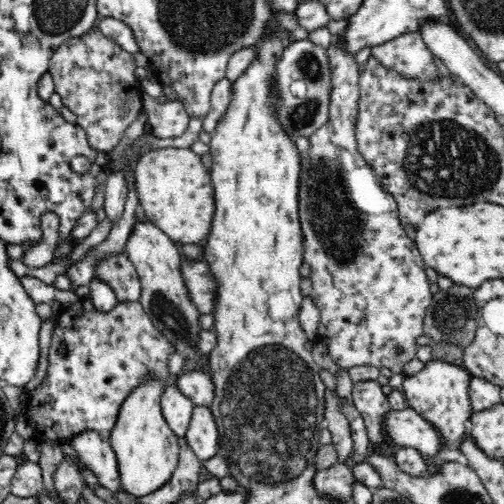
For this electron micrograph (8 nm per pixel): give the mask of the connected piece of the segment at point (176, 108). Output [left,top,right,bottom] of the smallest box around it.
[142,91,190,138]

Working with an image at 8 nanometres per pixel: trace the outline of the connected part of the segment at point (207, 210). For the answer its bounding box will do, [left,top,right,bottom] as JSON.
[135,148,215,246]

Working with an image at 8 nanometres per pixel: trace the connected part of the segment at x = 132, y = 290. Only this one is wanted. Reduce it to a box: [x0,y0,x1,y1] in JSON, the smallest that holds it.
[97,251,142,302]

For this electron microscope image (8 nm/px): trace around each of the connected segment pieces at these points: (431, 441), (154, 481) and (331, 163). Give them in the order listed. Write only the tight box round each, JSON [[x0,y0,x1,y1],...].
[[382,408,444,458],[108,379,180,498],[298,40,433,373]]

